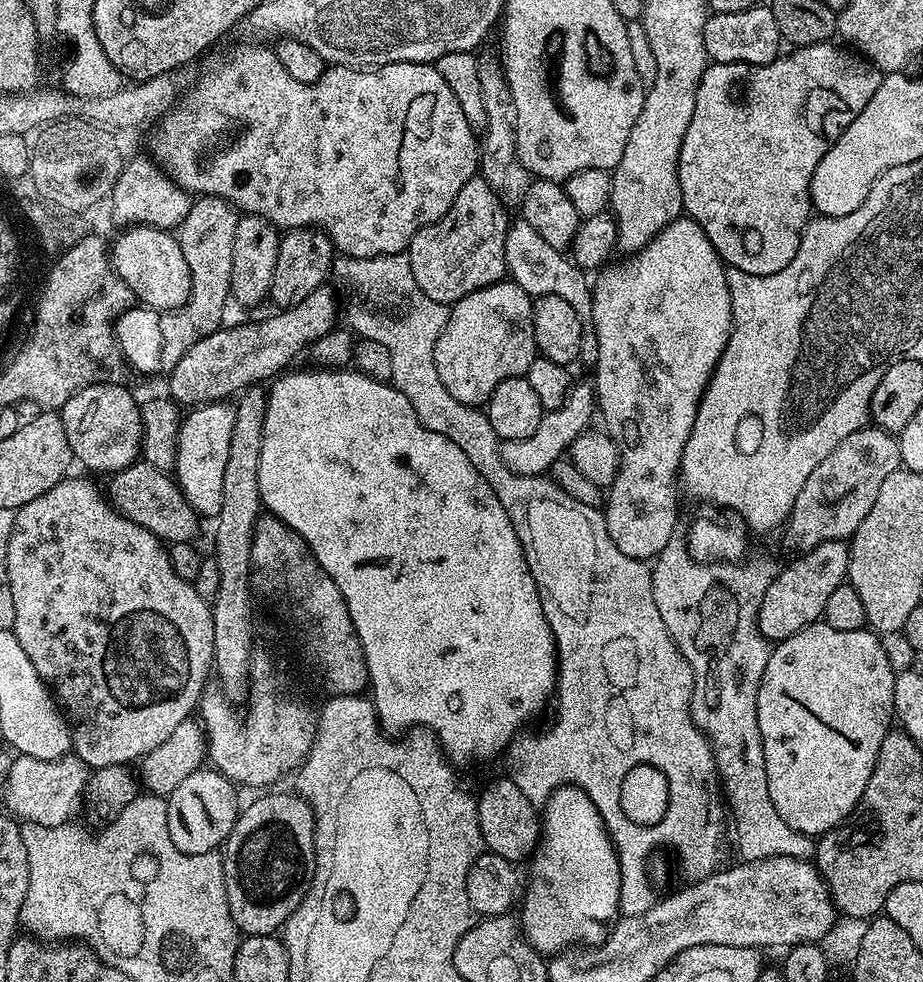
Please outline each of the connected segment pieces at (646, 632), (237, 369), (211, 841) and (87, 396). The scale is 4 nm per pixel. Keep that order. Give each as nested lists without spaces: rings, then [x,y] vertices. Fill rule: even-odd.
[[[404,252],[386,254],[385,256],[371,256],[370,258],[341,255],[335,261],[334,276],[335,279],[340,279],[348,287],[349,322],[347,321],[347,323],[350,325],[352,332],[365,340],[382,342],[382,346],[386,346],[386,350],[390,350],[390,360],[394,362],[394,370],[390,381],[392,387],[402,394],[406,394],[406,398],[410,398],[410,406],[414,406],[414,414],[418,414],[422,426],[426,426],[435,432],[441,432],[446,438],[450,438],[450,442],[454,442],[454,446],[459,446],[462,449],[462,454],[466,454],[466,458],[470,458],[474,470],[478,470],[478,474],[482,474],[482,478],[486,478],[486,482],[490,482],[494,494],[498,494],[498,502],[506,510],[506,514],[518,534],[518,542],[522,542],[522,550],[526,554],[530,574],[538,586],[538,594],[542,602],[542,614],[546,614],[546,622],[554,634],[554,642],[556,643],[556,659],[558,661],[556,691],[554,693],[556,724],[550,725],[545,732],[540,732],[537,736],[528,736],[525,740],[520,740],[521,738],[513,739],[510,745],[511,751],[507,753],[507,755],[509,754],[507,775],[516,783],[518,790],[522,790],[522,794],[526,794],[526,798],[530,798],[530,802],[537,806],[547,804],[548,797],[552,795],[555,788],[571,786],[581,788],[586,793],[590,802],[594,802],[594,806],[604,820],[605,826],[608,827],[608,835],[611,836],[612,843],[616,845],[616,857],[620,860],[620,912],[625,916],[641,916],[643,912],[650,910],[658,899],[658,893],[652,889],[652,880],[648,877],[648,855],[659,844],[669,844],[676,851],[676,860],[680,863],[680,872],[685,876],[685,881],[704,880],[721,867],[720,855],[724,852],[724,820],[726,824],[726,808],[722,803],[722,785],[716,770],[716,755],[712,753],[712,744],[708,741],[708,737],[692,720],[692,691],[696,685],[694,674],[692,668],[686,662],[686,658],[680,653],[675,642],[672,641],[671,634],[666,630],[666,622],[662,622],[662,614],[658,614],[658,606],[654,603],[654,590],[652,589],[652,569],[643,560],[626,558],[626,554],[622,554],[622,550],[618,550],[618,546],[614,546],[614,542],[606,530],[604,513],[599,507],[591,508],[590,505],[583,504],[582,501],[575,500],[572,496],[567,496],[554,481],[548,480],[547,475],[523,476],[511,472],[506,466],[506,462],[502,462],[500,440],[492,433],[487,415],[479,407],[458,402],[458,398],[454,398],[454,394],[450,394],[450,390],[446,390],[446,386],[442,386],[442,382],[438,378],[438,370],[434,366],[434,346],[446,326],[450,308],[449,305],[434,302],[434,298],[422,294],[422,286],[418,286],[418,282],[414,282],[414,270],[410,270],[410,262]],[[639,764],[649,764],[658,770],[662,770],[662,774],[668,783],[668,809],[666,814],[661,820],[649,824],[632,820],[620,805],[620,787],[624,785],[624,776],[631,768]]]
[[[325,286],[314,290],[302,298],[302,302],[277,311],[277,316],[268,316],[257,324],[236,324],[233,328],[222,326],[217,332],[194,342],[194,346],[190,346],[190,350],[186,350],[186,354],[182,354],[179,362],[167,373],[167,395],[181,406],[212,404],[227,401],[244,389],[264,382],[260,380],[275,377],[291,365],[288,363],[304,347],[305,351],[337,327],[336,296],[330,288]]]
[[[211,766],[199,768],[166,797],[166,826],[170,830],[170,842],[186,854],[206,854],[217,851],[228,839],[236,817],[240,815],[242,800],[236,797],[237,785]]]
[[[120,382],[92,384],[78,390],[58,414],[62,418],[62,426],[66,426],[66,442],[70,442],[75,463],[85,464],[89,473],[111,474],[137,463],[142,438],[140,404]]]

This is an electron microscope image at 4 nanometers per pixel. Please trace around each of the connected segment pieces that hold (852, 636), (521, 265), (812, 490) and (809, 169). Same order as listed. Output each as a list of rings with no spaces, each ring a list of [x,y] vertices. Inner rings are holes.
[[[817,622],[798,630],[790,638],[779,641],[769,651],[766,670],[758,686],[756,713],[758,714],[758,730],[762,734],[762,750],[766,766],[766,786],[770,788],[770,802],[774,802],[774,810],[778,810],[786,826],[795,832],[801,832],[813,838],[819,838],[831,828],[837,828],[854,810],[854,806],[862,798],[862,790],[866,790],[866,782],[870,782],[870,774],[874,770],[874,762],[878,750],[882,746],[882,738],[894,724],[894,682],[896,673],[890,662],[886,662],[886,653],[882,651],[880,636],[871,630],[834,630],[834,626]]]
[[[523,216],[515,217],[508,226],[506,234],[506,264],[513,283],[526,290],[528,296],[558,296],[573,307],[582,326],[582,337],[579,339],[579,358],[581,365],[594,368],[598,360],[598,336],[593,330],[593,296],[591,281],[587,280],[585,269],[578,267],[569,255],[545,242],[542,236]]]
[[[875,426],[859,428],[850,438],[842,438],[818,466],[814,466],[810,478],[798,490],[792,512],[788,515],[786,529],[788,540],[800,552],[808,552],[814,546],[831,540],[847,541],[858,530],[862,518],[870,514],[874,498],[878,498],[878,486],[901,467],[900,442],[893,433]]]
[[[829,42],[796,48],[789,56],[781,54],[769,64],[712,62],[704,69],[694,118],[690,118],[690,127],[682,138],[678,174],[684,212],[706,230],[706,238],[728,268],[769,276],[792,261],[813,211],[810,182],[818,162],[846,126],[862,114],[866,102],[877,99],[880,69],[855,51],[834,45]]]

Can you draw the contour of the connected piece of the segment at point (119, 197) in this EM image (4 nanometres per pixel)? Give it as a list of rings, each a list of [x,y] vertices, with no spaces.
[[[136,156],[127,161],[114,186],[110,197],[112,216],[120,226],[135,226],[137,224],[150,224],[154,228],[165,230],[179,229],[190,210],[193,197],[184,188],[180,188],[164,169],[156,163],[155,159]]]

